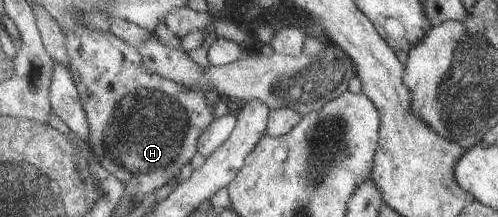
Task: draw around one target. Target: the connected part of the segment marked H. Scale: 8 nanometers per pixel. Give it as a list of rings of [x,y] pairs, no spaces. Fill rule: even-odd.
[[[87,25],[73,27],[65,32],[67,51],[71,59],[70,72],[78,83],[79,95],[91,125],[91,149],[103,167],[118,177],[130,196],[153,192],[191,163],[198,151],[199,137],[215,121],[215,104],[209,103],[205,93],[199,89],[189,89],[186,85],[161,77],[157,73],[147,73],[142,68],[140,50],[119,39],[112,32],[95,31]]]

